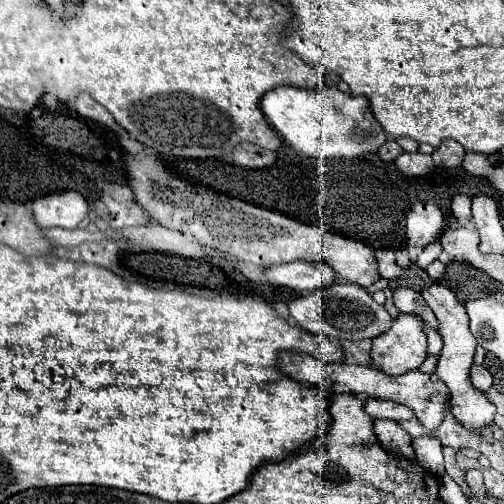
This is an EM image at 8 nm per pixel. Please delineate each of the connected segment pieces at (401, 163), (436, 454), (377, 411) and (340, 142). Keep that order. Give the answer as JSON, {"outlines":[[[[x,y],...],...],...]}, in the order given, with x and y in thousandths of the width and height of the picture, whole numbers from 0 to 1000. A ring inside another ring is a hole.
{"outlines":[[[[800,302],[784,317],[788,333],[808,345],[808,349],[843,349],[859,337],[859,317],[851,306],[831,306],[831,302]]],[[[847,861],[847,865],[835,865],[835,869],[823,869],[819,873],[819,889],[827,897],[827,913],[835,913],[835,925],[867,944],[879,944],[883,940],[883,929],[879,929],[879,885],[871,877],[867,865],[859,861]]],[[[732,790],[724,798],[724,813],[740,829],[772,829],[772,833],[784,833],[792,841],[819,829],[815,810],[788,802],[788,798],[776,798],[776,794],[756,794],[756,790]]],[[[550,171],[522,190],[522,226],[546,258],[558,262],[562,278],[593,306],[641,313],[708,313],[744,306],[768,266],[744,238],[732,198],[724,190],[677,183],[669,173],[635,173],[605,179],[585,171]]]]}

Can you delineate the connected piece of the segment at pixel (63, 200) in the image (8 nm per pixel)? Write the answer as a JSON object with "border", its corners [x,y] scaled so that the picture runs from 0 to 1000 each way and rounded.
{"border":[[[149,377],[73,393],[65,397],[62,413],[69,440],[81,452],[129,452],[129,456],[149,456],[177,417],[169,393]]]}

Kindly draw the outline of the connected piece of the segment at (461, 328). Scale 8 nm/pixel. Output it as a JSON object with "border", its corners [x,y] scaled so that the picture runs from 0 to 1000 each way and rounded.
{"border":[[[855,563],[851,571],[839,571],[839,591],[851,603],[851,611],[863,619],[867,635],[871,635],[871,663],[879,667],[879,694],[871,702],[871,718],[863,730],[863,742],[887,762],[887,770],[895,774],[895,821],[935,857],[954,861],[954,849],[962,849],[978,825],[982,825],[982,806],[962,790],[962,782],[946,770],[938,770],[935,754],[931,754],[931,730],[938,722],[938,702],[942,702],[942,687],[946,675],[942,667],[935,667],[931,659],[931,627],[923,619],[923,607],[911,599],[911,591],[903,587],[903,579],[883,567],[883,563]]]}

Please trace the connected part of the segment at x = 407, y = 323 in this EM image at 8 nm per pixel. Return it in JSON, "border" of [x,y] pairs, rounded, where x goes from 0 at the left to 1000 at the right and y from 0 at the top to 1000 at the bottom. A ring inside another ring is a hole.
{"border":[[[796,619],[780,635],[780,647],[740,675],[740,730],[776,746],[827,734],[847,710],[847,667],[839,647],[843,639],[831,623]]]}

